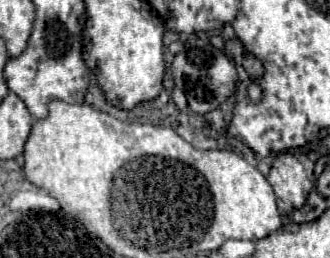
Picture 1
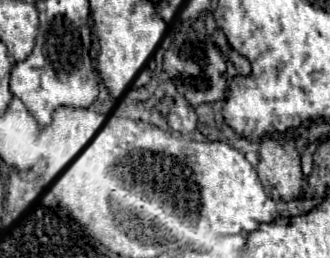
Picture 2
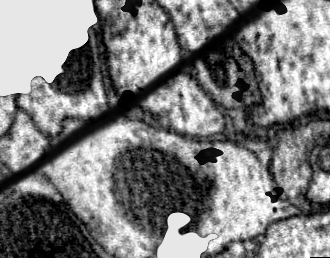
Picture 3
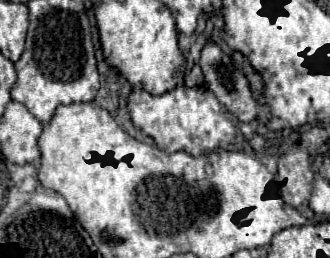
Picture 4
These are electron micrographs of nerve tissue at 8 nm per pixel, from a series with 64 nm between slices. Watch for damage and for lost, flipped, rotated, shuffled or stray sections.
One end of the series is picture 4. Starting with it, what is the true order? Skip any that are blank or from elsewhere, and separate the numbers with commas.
4, 3, 2, 1

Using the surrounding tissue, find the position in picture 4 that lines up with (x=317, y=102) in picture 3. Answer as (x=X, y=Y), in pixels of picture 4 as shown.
(x=324, y=114)

